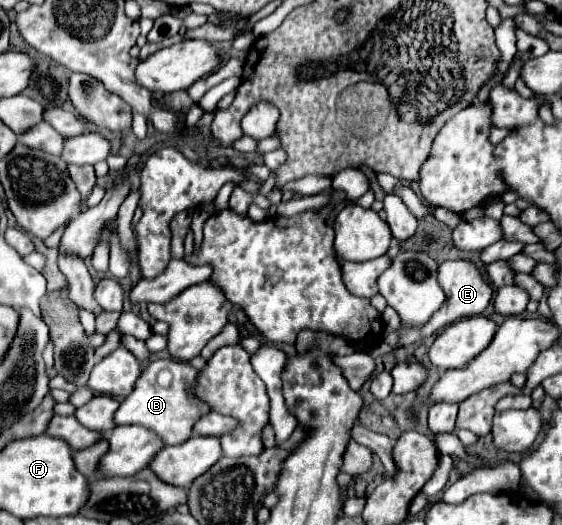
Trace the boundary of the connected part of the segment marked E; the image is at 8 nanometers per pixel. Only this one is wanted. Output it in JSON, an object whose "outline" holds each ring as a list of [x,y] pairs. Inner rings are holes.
{"outline":[[[446,261],[446,263],[442,263],[442,265],[438,267],[438,285],[442,287],[446,299],[444,299],[442,307],[430,317],[430,321],[424,323],[424,325],[420,325],[420,327],[416,327],[416,325],[404,325],[404,327],[400,329],[400,339],[398,339],[396,347],[392,349],[390,345],[382,343],[382,345],[378,345],[378,347],[372,351],[374,357],[384,355],[384,353],[390,353],[390,351],[396,351],[396,349],[406,347],[406,345],[422,343],[424,339],[428,339],[430,335],[434,335],[434,333],[440,331],[442,327],[458,321],[458,319],[462,319],[462,317],[480,315],[480,313],[488,307],[488,303],[490,303],[490,299],[492,299],[492,287],[482,279],[482,275],[478,273],[478,269],[476,269],[472,263],[468,263],[468,261]]]}

